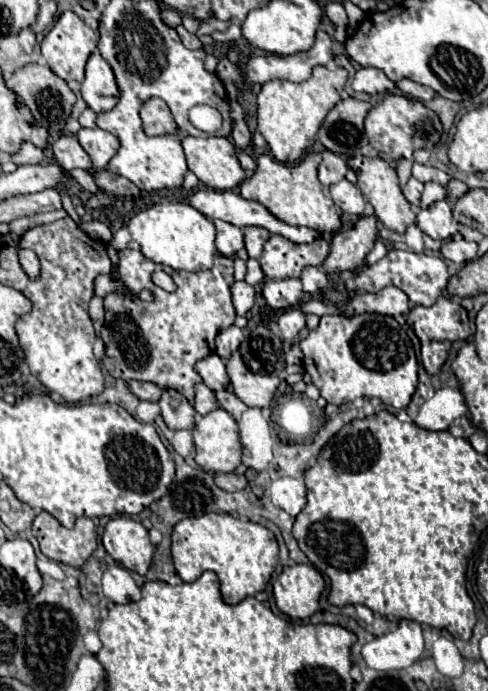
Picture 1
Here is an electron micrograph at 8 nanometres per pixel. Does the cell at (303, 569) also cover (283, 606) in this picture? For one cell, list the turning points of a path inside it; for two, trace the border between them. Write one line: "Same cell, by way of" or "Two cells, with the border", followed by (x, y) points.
Same cell, by way of (301, 596), (282, 601)

